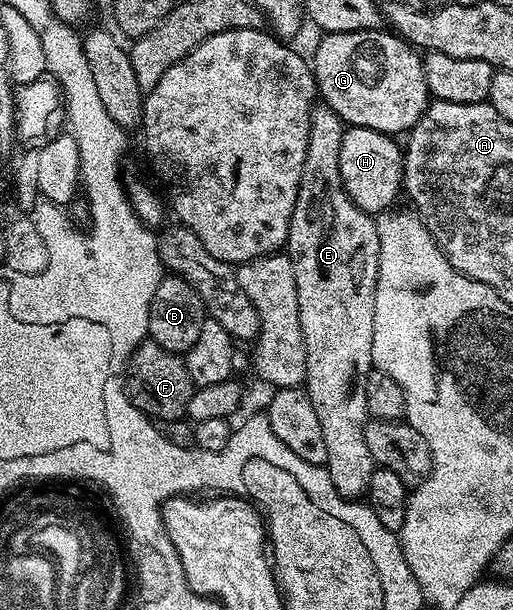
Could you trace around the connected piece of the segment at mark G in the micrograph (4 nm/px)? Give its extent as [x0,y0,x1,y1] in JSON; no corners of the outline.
[310,30,429,136]

